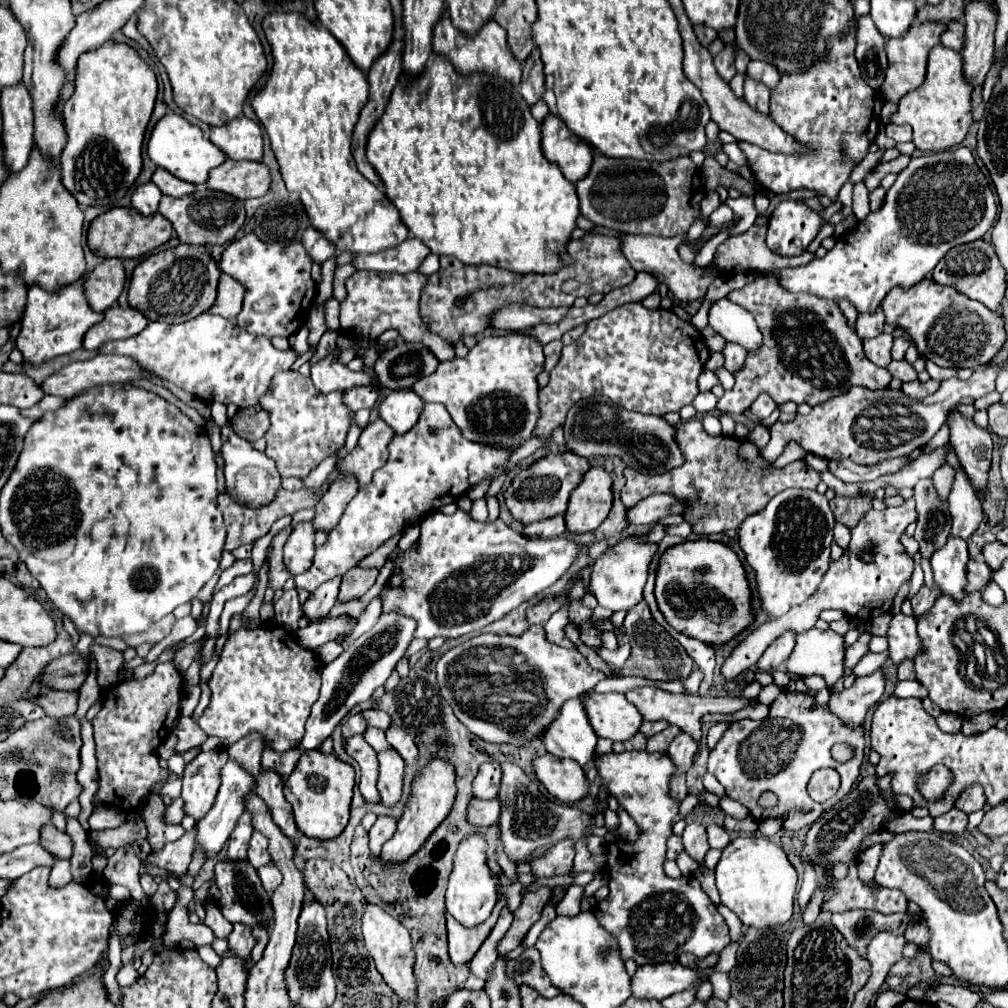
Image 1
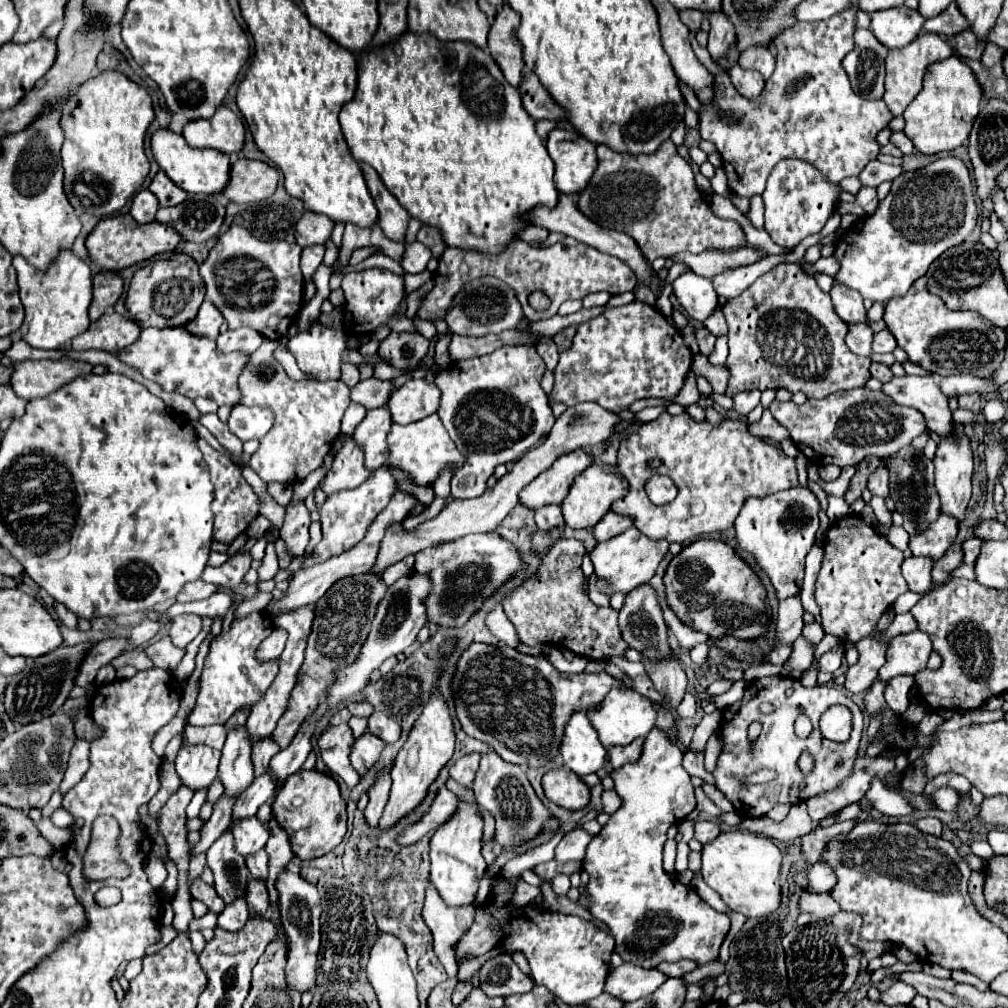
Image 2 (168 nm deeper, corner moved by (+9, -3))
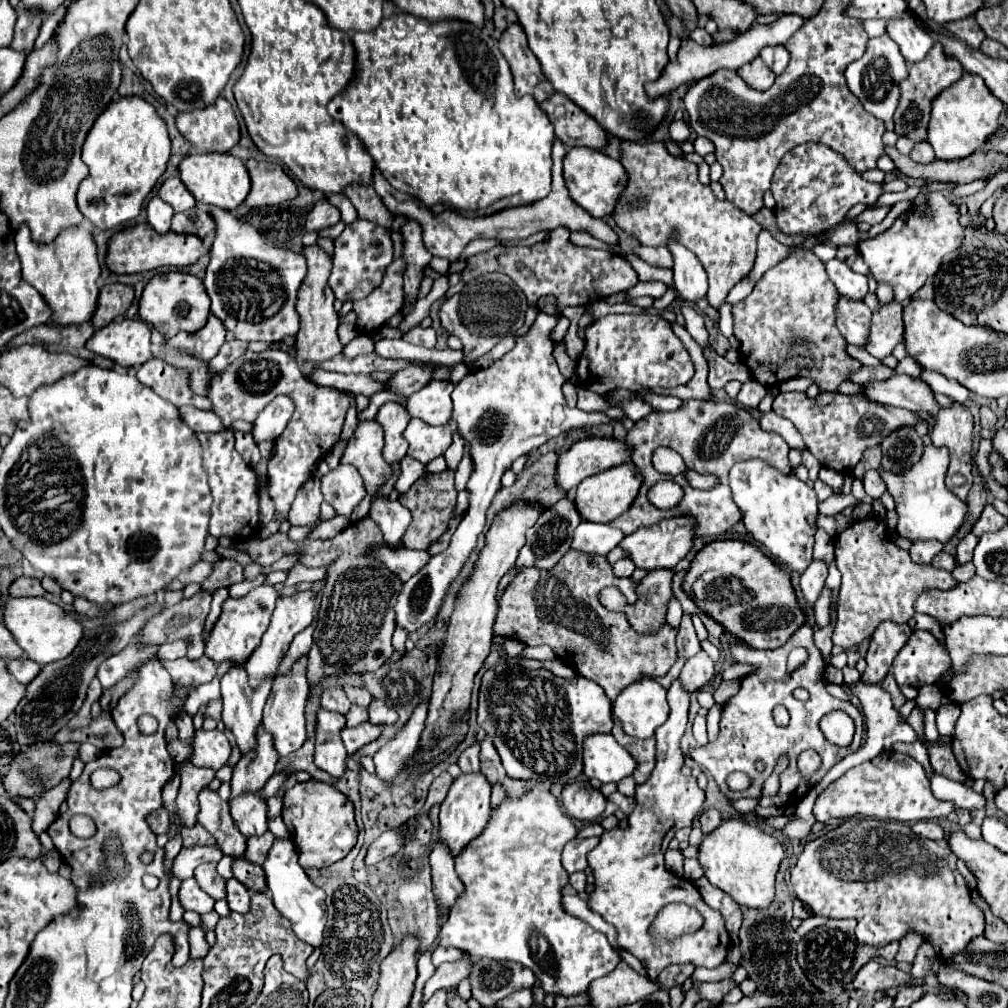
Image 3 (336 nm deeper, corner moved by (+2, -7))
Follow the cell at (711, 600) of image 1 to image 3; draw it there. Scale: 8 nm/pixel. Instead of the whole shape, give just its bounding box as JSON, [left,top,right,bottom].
[683,541,807,649]

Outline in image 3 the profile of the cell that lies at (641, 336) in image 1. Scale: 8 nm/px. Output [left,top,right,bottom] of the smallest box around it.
[579,315,693,395]

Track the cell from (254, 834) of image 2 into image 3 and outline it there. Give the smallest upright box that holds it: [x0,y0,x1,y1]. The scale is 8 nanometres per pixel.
[231,789,267,835]

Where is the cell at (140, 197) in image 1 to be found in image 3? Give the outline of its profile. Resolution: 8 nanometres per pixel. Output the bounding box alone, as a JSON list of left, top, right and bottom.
[147,197,173,233]

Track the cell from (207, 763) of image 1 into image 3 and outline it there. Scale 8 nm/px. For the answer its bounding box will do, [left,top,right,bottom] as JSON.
[193,729,231,769]

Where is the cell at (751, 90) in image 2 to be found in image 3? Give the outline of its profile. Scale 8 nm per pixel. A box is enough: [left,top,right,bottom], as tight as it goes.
[737,57,775,91]

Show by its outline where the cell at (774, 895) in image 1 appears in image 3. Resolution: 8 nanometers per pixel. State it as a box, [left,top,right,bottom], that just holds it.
[699,819,783,909]

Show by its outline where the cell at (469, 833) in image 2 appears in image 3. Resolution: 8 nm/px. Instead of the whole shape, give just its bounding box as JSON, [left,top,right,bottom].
[441,771,491,855]

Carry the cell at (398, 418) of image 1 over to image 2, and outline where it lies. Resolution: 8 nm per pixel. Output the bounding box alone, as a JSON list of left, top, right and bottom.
[386,379,438,425]

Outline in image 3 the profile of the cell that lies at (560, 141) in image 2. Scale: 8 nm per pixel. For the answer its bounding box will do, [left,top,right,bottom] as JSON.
[563,147,629,219]

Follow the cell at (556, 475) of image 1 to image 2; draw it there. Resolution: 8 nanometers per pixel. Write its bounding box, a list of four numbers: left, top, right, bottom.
[518,451,592,511]

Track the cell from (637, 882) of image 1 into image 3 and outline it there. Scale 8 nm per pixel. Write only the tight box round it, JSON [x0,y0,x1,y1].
[589,679,731,977]

